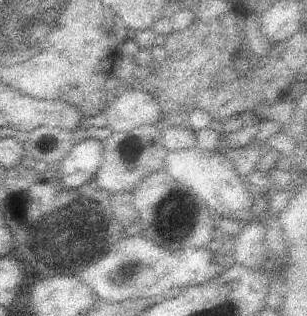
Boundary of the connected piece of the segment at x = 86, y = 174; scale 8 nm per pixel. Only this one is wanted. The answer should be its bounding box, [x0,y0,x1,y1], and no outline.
[58,137,102,189]

